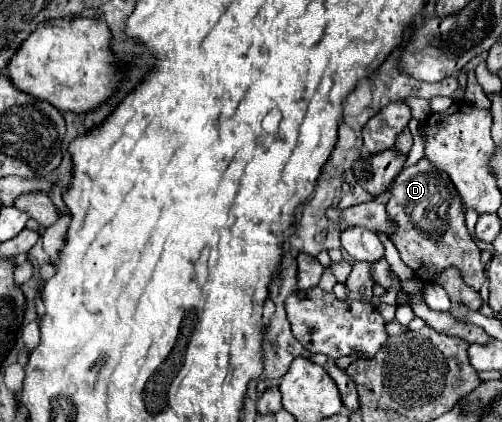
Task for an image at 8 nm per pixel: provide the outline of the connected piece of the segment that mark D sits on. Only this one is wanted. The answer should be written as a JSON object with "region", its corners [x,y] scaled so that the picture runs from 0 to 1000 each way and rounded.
{"region":[[[835,379],[831,389],[795,408],[787,431],[779,436],[779,474],[771,479],[775,512],[791,526],[787,559],[779,573],[799,602],[799,616],[827,645],[851,645],[851,654],[867,654],[890,635],[910,635],[922,668],[954,692],[966,668],[966,630],[958,626],[958,592],[938,569],[926,507],[918,493],[914,460],[894,431],[890,412],[875,412],[851,379]]]}

